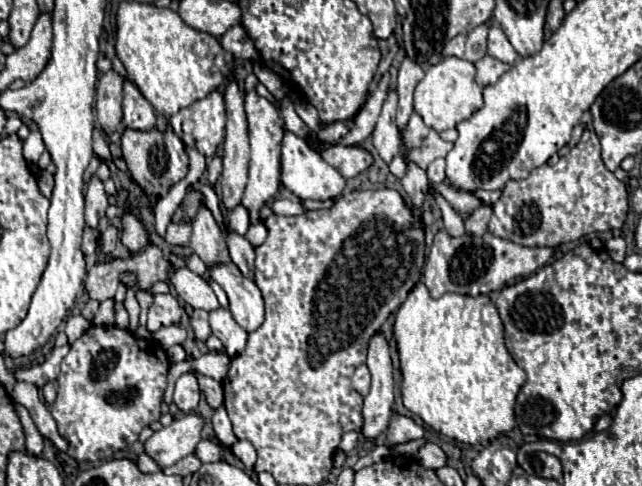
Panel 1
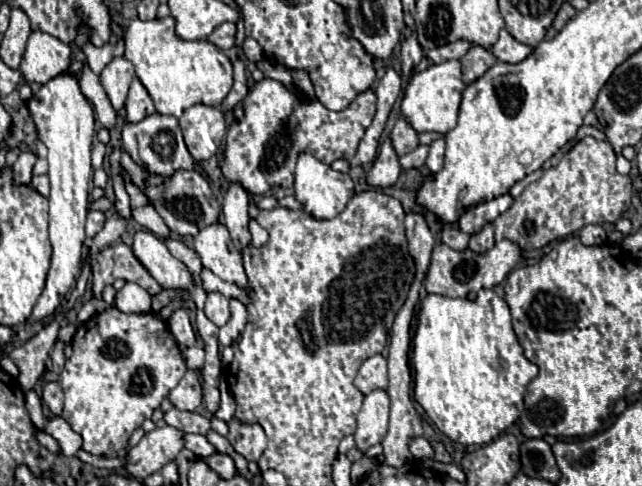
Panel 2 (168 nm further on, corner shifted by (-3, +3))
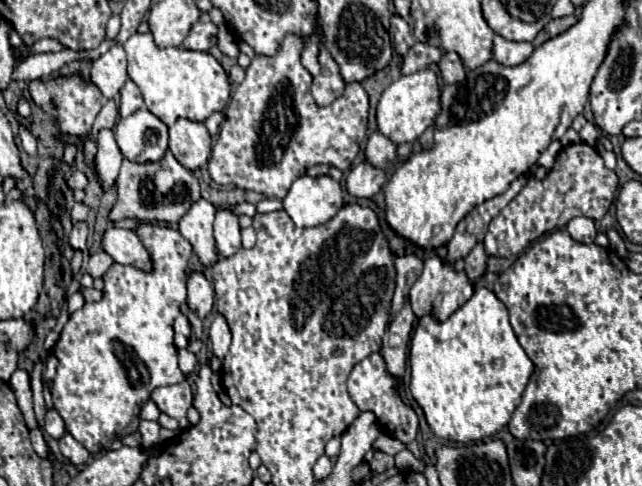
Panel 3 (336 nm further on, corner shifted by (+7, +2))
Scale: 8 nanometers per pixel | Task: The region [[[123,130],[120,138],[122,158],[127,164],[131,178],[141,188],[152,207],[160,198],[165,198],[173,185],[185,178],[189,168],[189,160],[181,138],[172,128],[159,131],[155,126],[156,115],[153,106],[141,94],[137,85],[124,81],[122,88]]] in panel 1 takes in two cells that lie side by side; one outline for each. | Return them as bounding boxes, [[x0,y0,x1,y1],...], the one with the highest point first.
[[122,81,156,131],[121,127,189,207]]

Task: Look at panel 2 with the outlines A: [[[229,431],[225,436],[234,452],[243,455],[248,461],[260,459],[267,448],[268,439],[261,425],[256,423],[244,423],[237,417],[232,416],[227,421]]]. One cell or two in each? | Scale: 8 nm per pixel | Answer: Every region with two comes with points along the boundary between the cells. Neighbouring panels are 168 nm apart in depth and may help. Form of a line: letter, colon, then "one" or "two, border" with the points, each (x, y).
A: one

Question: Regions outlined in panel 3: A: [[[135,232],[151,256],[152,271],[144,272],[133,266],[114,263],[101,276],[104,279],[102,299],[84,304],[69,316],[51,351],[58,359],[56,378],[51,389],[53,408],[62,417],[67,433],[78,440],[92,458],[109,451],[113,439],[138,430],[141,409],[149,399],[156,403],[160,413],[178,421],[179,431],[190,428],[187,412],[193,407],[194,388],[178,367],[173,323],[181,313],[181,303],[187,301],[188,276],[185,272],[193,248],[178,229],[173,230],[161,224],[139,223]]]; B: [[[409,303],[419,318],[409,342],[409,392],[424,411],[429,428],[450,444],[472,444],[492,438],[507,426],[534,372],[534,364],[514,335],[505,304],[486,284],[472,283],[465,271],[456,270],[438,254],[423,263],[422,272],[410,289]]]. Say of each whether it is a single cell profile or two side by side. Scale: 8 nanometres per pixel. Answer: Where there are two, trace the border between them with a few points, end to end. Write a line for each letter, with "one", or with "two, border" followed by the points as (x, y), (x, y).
A: two, border (186, 378), (175, 383), (158, 386), (151, 393), (151, 398)
B: two, border (476, 284), (471, 296), (446, 319), (440, 319), (433, 312), (428, 312), (418, 317)

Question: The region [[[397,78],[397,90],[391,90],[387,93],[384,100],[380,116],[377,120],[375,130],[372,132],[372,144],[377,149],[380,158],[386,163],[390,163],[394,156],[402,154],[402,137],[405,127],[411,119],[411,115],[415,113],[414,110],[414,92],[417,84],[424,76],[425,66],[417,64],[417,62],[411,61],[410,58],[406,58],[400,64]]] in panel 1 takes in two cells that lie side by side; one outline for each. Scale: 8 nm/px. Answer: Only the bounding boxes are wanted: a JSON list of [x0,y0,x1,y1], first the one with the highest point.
[[396,58,425,134],[372,90,403,163]]

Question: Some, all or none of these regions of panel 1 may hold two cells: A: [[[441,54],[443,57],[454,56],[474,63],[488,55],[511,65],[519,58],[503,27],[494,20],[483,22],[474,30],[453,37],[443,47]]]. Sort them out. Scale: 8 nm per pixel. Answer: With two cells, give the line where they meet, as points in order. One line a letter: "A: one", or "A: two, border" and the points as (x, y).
A: two, border (492, 20), (486, 39), (488, 54)

